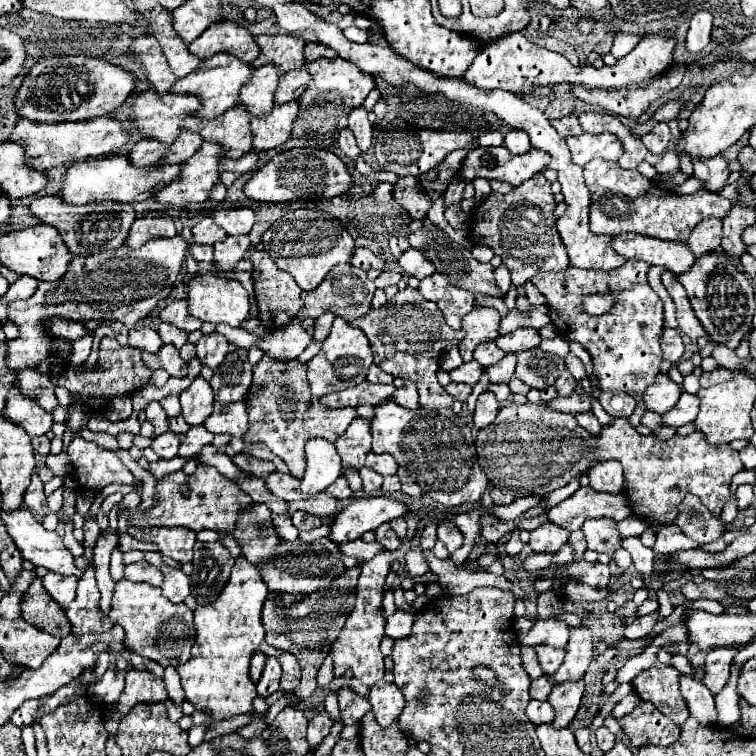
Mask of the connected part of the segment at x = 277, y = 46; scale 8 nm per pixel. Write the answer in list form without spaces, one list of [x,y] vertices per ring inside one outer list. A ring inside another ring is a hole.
[[[258,35],[260,55],[252,63],[254,67],[262,67],[266,63],[274,63],[280,73],[288,73],[292,69],[300,69],[306,65],[304,47],[306,41],[294,35]]]

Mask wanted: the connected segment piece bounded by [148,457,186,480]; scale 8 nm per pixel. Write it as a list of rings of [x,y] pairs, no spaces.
[[[174,457],[174,459],[170,459],[170,461],[160,459],[160,461],[156,461],[156,463],[150,463],[150,469],[148,469],[148,471],[158,480],[160,477],[172,473],[172,471],[182,469],[184,463],[186,463],[186,459],[180,459],[180,457]]]

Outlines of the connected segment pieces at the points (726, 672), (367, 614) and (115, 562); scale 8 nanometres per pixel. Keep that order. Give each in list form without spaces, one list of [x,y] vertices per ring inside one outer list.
[[[714,647],[706,655],[704,663],[704,685],[712,691],[712,695],[718,695],[718,691],[728,683],[730,677],[730,663],[734,655],[740,651],[740,647]]]
[[[382,549],[376,553],[370,561],[362,563],[362,573],[358,579],[358,591],[356,591],[356,605],[346,619],[338,639],[332,643],[332,657],[334,657],[334,675],[352,675],[358,677],[366,685],[374,685],[382,681],[384,677],[384,657],[380,653],[380,639],[384,637],[384,625],[386,619],[382,617],[382,587],[384,579],[390,571],[392,563],[392,551]]]
[[[116,545],[116,549],[112,551],[112,559],[110,559],[110,575],[112,575],[112,579],[118,579],[118,577],[122,577],[122,573],[124,573],[122,551],[120,551],[120,547]]]

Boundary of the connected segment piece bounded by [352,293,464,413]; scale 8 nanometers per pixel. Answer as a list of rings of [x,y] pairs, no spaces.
[[[397,293],[382,307],[370,309],[364,317],[352,321],[354,327],[362,329],[370,339],[370,347],[374,353],[374,363],[402,379],[410,379],[418,385],[419,405],[424,409],[446,407],[454,413],[460,413],[462,403],[444,391],[444,387],[436,379],[438,363],[442,351],[452,343],[458,345],[464,337],[464,331],[452,331],[446,327],[446,319],[442,317],[436,303],[428,301],[420,293]]]

